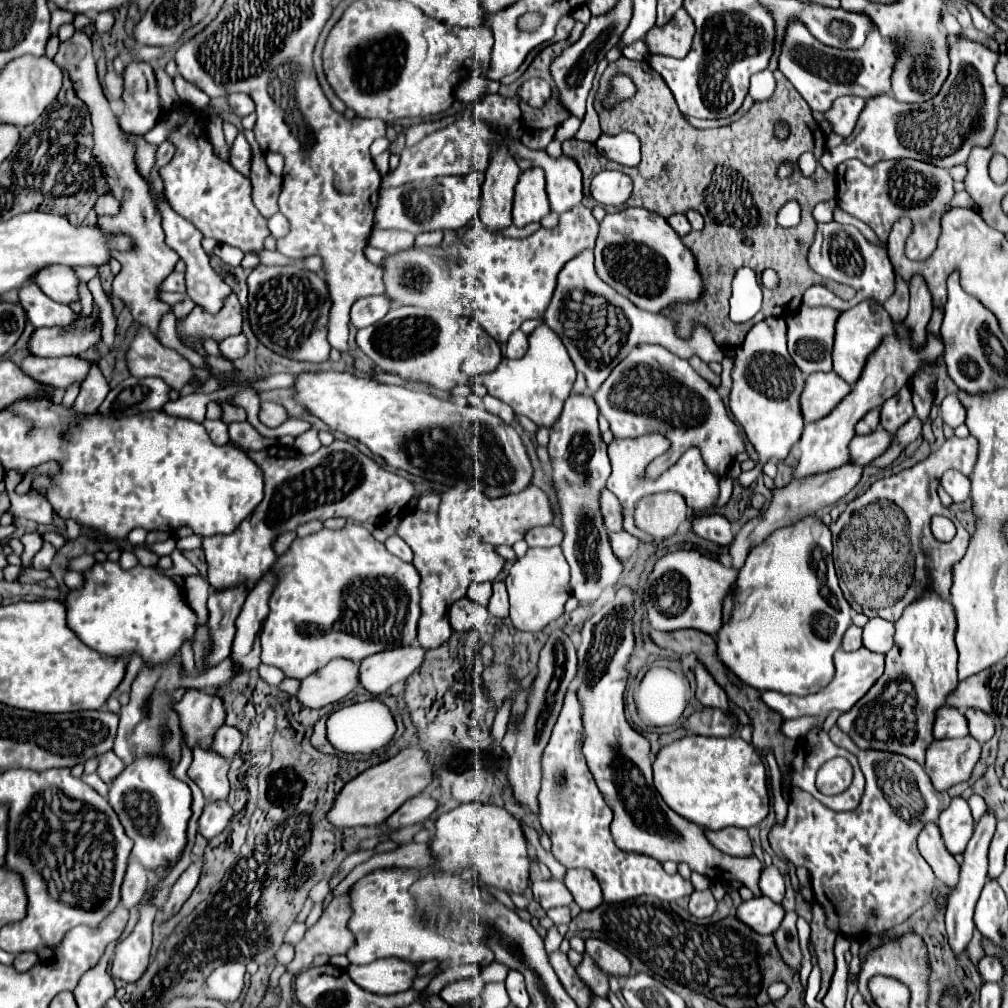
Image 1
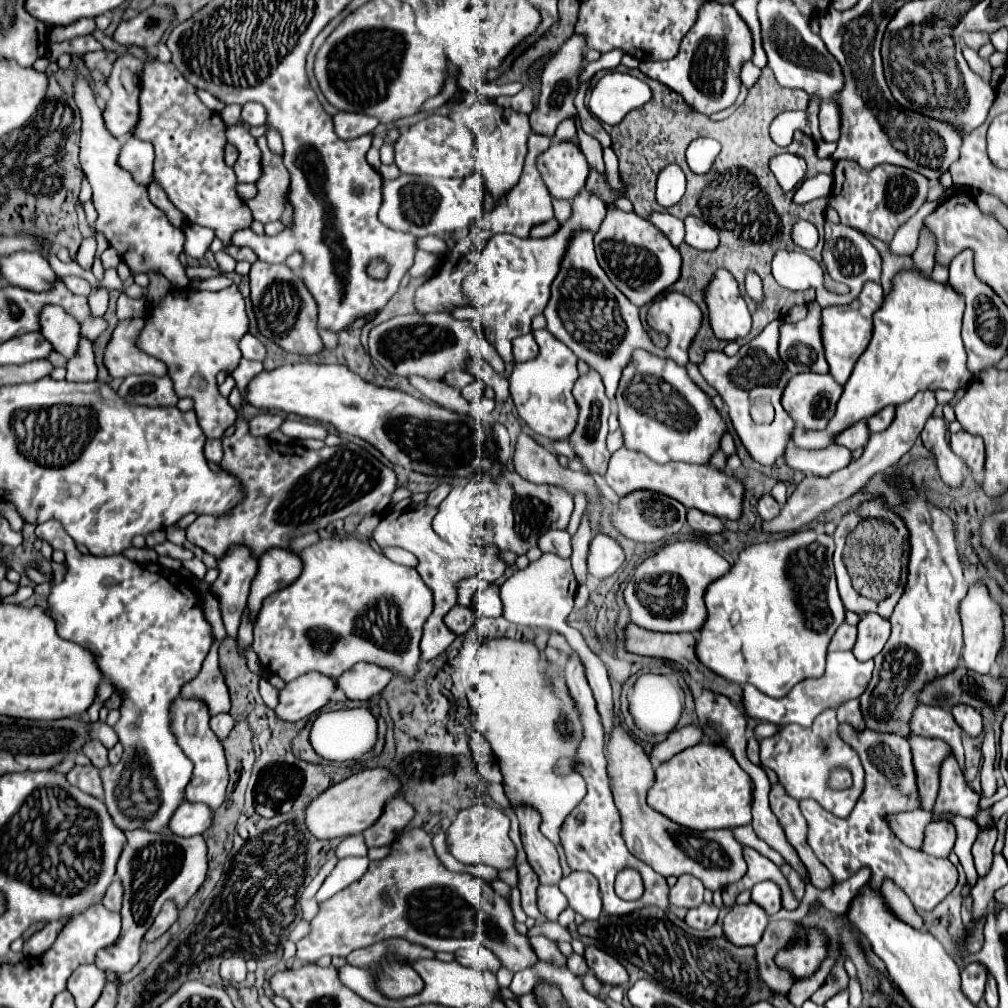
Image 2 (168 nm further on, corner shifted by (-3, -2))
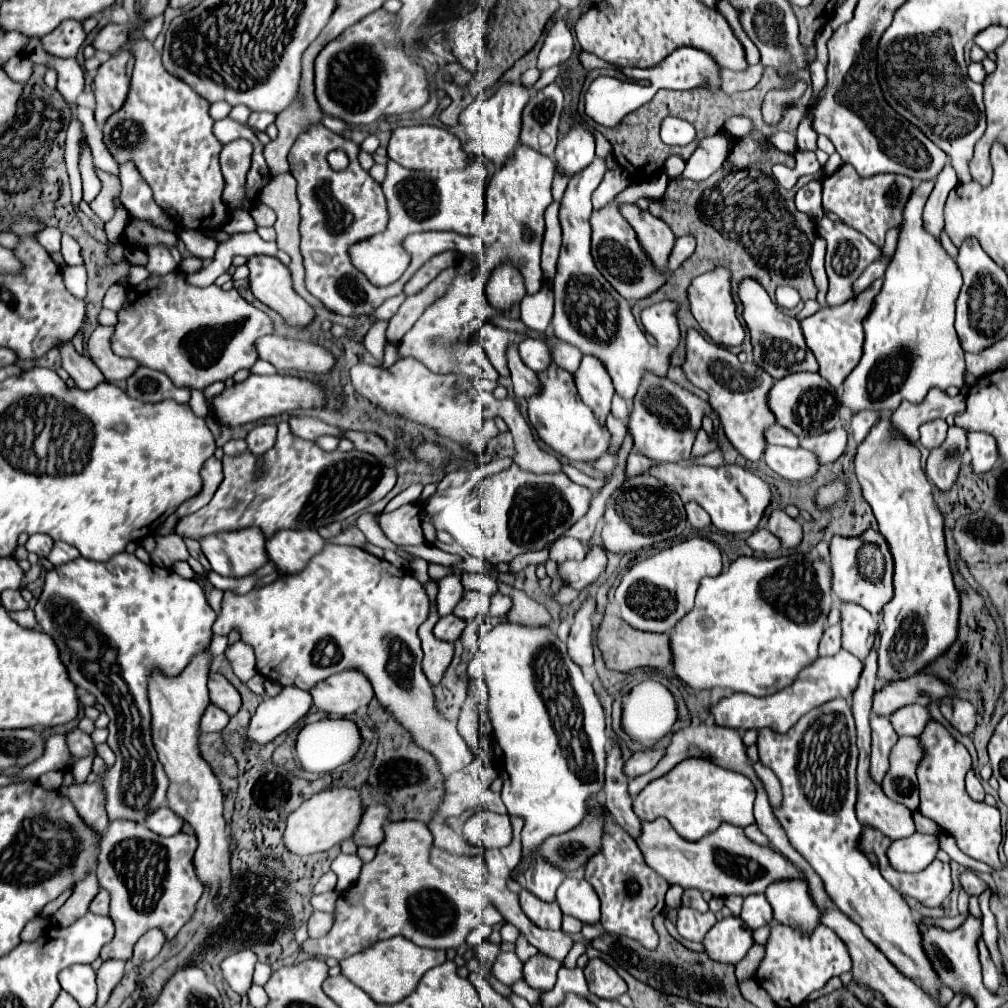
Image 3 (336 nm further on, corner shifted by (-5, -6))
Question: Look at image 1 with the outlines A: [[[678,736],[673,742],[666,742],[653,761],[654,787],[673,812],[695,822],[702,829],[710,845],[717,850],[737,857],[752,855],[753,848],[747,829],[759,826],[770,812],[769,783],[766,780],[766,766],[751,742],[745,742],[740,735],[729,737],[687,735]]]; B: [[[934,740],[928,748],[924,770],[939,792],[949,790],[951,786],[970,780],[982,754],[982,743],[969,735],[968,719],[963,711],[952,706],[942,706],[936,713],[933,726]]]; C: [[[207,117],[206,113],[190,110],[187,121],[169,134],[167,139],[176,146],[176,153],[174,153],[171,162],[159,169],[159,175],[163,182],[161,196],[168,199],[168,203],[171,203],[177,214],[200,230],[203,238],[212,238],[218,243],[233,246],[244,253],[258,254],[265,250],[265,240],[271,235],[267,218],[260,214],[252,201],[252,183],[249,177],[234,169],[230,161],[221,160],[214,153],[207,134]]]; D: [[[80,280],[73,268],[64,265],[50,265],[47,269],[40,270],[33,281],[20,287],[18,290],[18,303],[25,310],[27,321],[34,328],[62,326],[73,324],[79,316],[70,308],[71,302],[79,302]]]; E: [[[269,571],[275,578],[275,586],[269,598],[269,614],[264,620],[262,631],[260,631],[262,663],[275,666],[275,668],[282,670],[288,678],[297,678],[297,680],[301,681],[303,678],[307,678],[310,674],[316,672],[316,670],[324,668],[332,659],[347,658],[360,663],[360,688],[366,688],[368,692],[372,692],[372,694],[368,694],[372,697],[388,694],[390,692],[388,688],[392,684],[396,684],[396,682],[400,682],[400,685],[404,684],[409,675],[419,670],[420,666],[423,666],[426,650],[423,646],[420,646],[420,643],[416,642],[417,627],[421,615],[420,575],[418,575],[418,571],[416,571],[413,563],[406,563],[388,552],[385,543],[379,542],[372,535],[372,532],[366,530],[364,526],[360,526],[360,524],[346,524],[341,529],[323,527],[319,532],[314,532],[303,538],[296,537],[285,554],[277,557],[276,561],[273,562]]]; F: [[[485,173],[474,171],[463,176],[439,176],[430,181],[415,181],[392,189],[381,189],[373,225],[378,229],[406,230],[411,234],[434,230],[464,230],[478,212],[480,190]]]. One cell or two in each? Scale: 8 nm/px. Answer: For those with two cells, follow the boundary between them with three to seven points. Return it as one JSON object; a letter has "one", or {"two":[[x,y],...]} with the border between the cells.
{"A":{"two":[[702,829],[719,829],[729,826],[746,829]]},"B":{"two":[[968,735],[957,738],[934,739]]},"C":"one","D":{"two":[[33,280],[51,299],[68,305]]},"E":{"two":[[415,642],[377,651],[368,655],[361,663]]},"F":"one"}

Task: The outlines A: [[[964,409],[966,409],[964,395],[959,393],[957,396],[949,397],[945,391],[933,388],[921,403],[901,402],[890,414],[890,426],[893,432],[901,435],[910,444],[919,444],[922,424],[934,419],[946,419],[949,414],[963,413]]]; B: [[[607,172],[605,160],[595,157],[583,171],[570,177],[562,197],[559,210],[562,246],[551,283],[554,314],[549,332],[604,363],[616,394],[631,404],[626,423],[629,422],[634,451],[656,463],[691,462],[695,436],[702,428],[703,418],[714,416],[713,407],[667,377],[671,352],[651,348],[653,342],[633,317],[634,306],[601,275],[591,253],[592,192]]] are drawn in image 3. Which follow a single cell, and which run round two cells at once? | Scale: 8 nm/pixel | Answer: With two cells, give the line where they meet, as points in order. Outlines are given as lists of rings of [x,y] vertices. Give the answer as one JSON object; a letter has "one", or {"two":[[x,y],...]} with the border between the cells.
{"A":"one","B":{"two":[[666,375],[657,375],[647,371],[641,377],[631,403]]}}

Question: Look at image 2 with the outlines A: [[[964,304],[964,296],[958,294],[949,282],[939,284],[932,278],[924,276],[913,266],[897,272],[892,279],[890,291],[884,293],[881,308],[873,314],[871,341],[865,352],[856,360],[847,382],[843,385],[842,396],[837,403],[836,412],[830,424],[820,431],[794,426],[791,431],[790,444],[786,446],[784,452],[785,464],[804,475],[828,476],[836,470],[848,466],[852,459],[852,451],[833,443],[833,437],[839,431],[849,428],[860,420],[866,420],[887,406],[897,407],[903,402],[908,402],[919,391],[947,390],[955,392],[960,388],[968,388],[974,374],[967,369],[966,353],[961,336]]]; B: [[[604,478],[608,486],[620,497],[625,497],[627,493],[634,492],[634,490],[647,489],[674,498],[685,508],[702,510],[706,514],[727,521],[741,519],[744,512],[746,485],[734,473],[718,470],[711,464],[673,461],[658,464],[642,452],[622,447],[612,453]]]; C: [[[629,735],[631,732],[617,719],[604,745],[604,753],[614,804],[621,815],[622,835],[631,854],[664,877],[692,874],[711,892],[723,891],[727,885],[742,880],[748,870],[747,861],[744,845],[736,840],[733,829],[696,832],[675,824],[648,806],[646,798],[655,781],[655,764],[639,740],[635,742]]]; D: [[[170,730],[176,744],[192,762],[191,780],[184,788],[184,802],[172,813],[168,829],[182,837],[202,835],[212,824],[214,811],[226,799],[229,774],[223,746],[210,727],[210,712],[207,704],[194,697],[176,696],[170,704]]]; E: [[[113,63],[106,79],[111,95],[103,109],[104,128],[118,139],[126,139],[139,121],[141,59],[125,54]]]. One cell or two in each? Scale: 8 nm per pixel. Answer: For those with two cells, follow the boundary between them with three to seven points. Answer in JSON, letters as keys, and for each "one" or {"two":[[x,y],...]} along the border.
{"A":{"two":[[832,443],[825,447],[813,449],[790,444]]},"B":"one","C":"one","D":{"two":[[184,801],[204,803],[213,811]]},"E":"one"}

